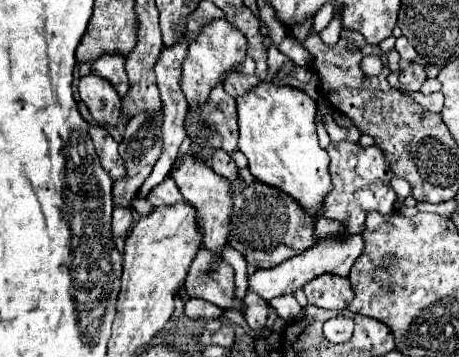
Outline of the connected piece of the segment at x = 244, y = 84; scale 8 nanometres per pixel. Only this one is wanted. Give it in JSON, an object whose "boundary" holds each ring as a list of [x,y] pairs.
{"boundary":[[[230,74],[230,78],[224,82],[224,90],[230,94],[230,96],[240,96],[240,94],[246,94],[248,90],[252,90],[252,86],[260,84],[260,80],[256,76],[244,76],[244,74]]]}

